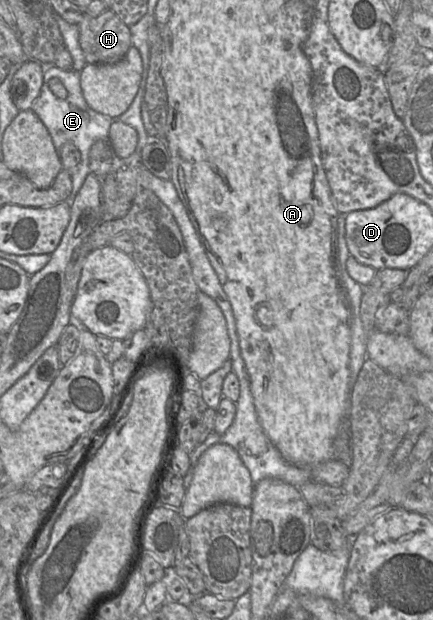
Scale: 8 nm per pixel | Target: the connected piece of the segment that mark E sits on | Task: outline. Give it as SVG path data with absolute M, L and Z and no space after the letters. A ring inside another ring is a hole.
M54 64L43 65L46 66L43 77L44 84L41 88L39 96L33 102L30 110L32 110L39 117L39 119L47 128L58 155L63 144L66 142L72 142L78 148L81 154L80 162L78 163L77 167L73 168L73 173L71 173L71 194L64 201L71 206L87 175L91 172L89 168L90 149L97 140L107 139L109 127L113 122L113 118L98 113L87 105L80 85L80 72L73 70L65 71L58 68ZM53 78L58 79L66 89L67 96L65 99L60 99L52 93L48 83L50 79Z

